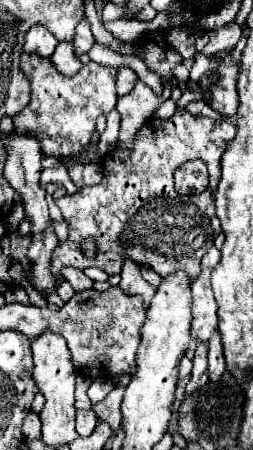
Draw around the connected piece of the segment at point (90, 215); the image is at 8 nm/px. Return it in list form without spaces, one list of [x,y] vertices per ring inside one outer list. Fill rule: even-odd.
[[[176,110],[176,114],[170,120],[158,120],[152,118],[136,136],[134,140],[134,152],[126,152],[122,148],[116,148],[108,152],[102,162],[102,182],[98,186],[84,186],[76,194],[66,194],[58,198],[58,206],[64,214],[64,220],[68,222],[70,236],[64,244],[60,244],[52,256],[52,272],[56,274],[58,282],[62,282],[60,268],[64,266],[74,266],[74,268],[88,268],[88,266],[98,266],[104,270],[108,276],[118,274],[122,270],[122,260],[124,256],[130,256],[134,262],[140,266],[148,266],[160,276],[168,276],[176,270],[188,272],[188,276],[194,280],[200,274],[200,260],[208,252],[210,246],[214,246],[214,238],[222,232],[220,220],[214,212],[214,190],[206,190],[204,194],[192,198],[192,196],[180,196],[174,190],[174,170],[184,164],[184,154],[192,154],[192,158],[200,158],[208,166],[208,174],[216,174],[212,178],[212,186],[218,184],[220,180],[220,158],[226,150],[226,144],[230,138],[234,138],[236,128],[232,122],[218,118],[204,118],[204,116],[192,116],[188,110]],[[94,236],[98,244],[98,254],[94,260],[88,260],[80,252],[80,240]]]

